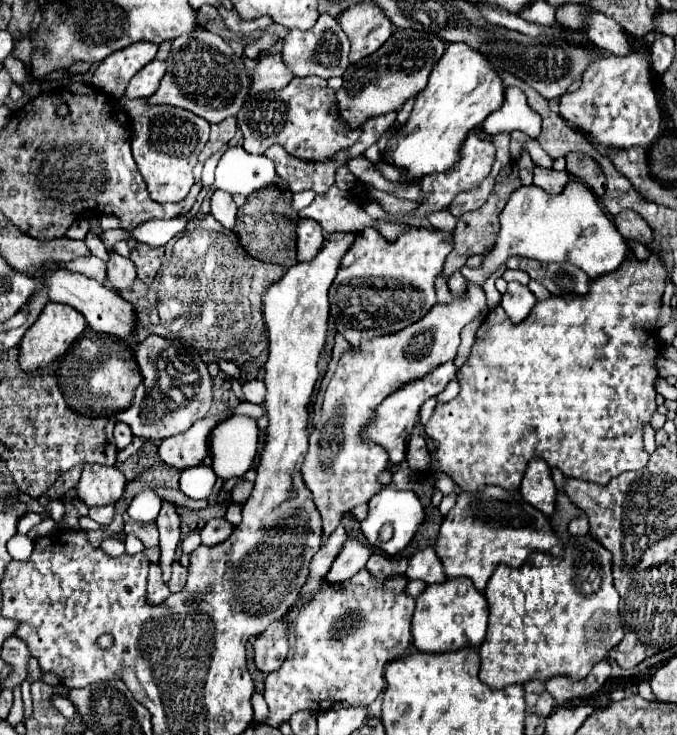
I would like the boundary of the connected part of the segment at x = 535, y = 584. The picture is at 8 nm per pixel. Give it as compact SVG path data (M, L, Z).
M591 535L587 537L573 537L569 539L569 543L565 543L565 557L563 559L555 559L547 553L531 553L529 561L519 567L519 569L511 569L507 565L499 565L487 587L485 587L485 599L489 605L489 627L487 627L487 635L483 645L479 647L479 657L481 657L481 669L479 669L479 679L491 687L491 689L503 689L505 685L517 685L517 683L527 683L531 679L539 679L539 681L547 681L551 677L563 675L569 679L585 679L585 675L589 675L589 671L593 669L593 665L597 665L601 659L607 657L607 653L623 639L623 629L621 629L621 619L619 619L619 593L613 587L613 577L611 577L611 555L605 547L601 547L595 539L591 539Z

